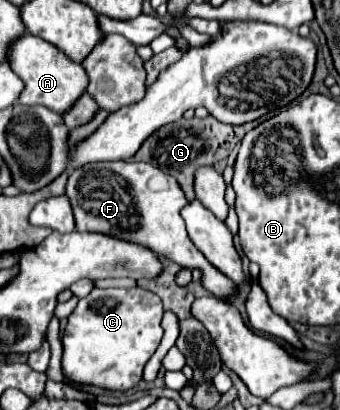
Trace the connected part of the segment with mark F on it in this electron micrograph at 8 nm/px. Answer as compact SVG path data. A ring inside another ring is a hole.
M137 161L83 165L69 175L67 197L73 207L77 231L105 233L129 243L143 245L159 257L171 259L181 267L199 269L203 287L227 303L239 295L239 287L219 269L215 269L189 239L185 221L181 217L181 209L187 205L187 197L179 183L159 167Z

